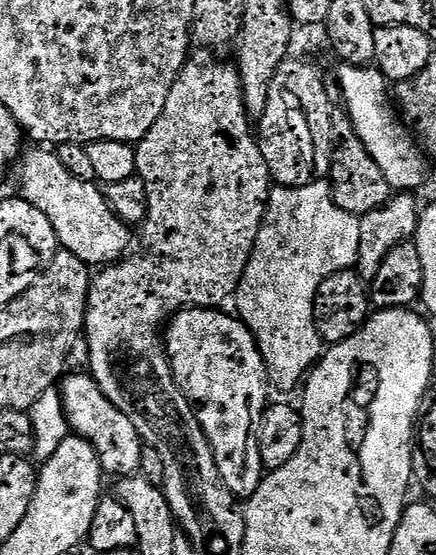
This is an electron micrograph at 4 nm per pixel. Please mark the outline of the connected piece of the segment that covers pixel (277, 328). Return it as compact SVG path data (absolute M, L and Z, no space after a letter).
M324 181L311 183L305 187L277 186L269 194L264 213L264 222L260 224L260 232L256 238L256 246L252 249L252 256L248 259L248 263L244 267L244 272L240 274L240 284L236 286L234 292L234 303L236 299L237 309L235 308L235 310L238 312L240 322L256 338L256 345L260 348L265 365L268 366L268 377L271 386L275 390L277 387L280 391L292 391L296 386L297 390L305 382L306 376L311 372L312 368L320 362L322 358L322 340L312 320L312 302L318 293L318 285L322 285L322 281L326 281L326 277L330 277L339 271L349 270L357 262L357 255L359 253L359 223L360 220L357 216L346 213L342 209L338 209L338 205L334 205L332 188Z

